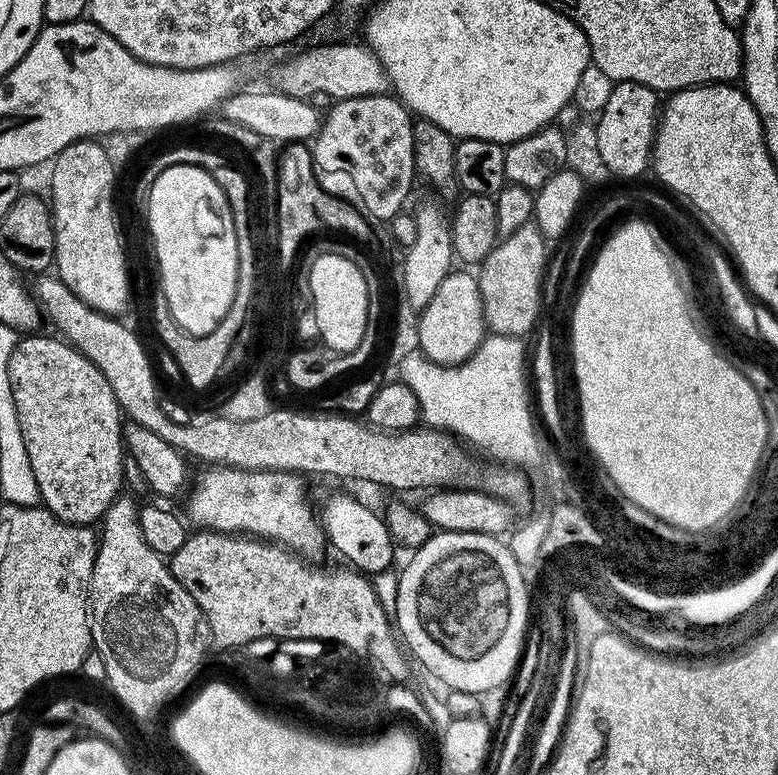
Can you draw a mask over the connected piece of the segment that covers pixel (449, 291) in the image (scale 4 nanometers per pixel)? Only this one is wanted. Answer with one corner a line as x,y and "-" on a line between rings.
453,270
449,272
446,278
442,278
442,286
434,293
434,298
419,313
417,322
419,351
424,353
426,358
430,358
439,364
461,364
466,362
478,350
486,335
484,323
483,298
479,292
479,282
477,277
471,271

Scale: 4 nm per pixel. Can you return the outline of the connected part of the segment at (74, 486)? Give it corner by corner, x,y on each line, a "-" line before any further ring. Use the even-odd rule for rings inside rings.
21,335
8,363
10,390
14,394
22,442
26,442
26,454
30,454
30,466
38,481
40,504
62,522
92,526
95,520
96,523
103,521
106,510
125,487
123,458
126,449
122,413
114,398
114,390
110,390
110,382
106,382
106,374
102,374
90,358
83,356
59,335
40,335

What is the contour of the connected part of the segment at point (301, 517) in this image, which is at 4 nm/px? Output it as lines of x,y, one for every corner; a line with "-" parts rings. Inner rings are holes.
208,466
191,485
188,516
195,527
214,532
247,534
282,544
304,558
316,558
326,549
321,521
312,513
304,493
303,475
295,472
246,472
242,468

